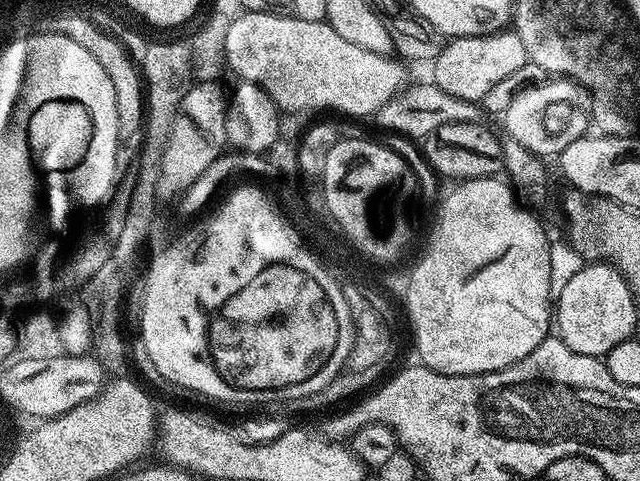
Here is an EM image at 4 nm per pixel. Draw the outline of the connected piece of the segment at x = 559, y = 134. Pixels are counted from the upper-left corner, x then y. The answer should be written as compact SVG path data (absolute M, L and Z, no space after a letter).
M544 79L516 93L502 115L504 133L513 137L526 151L541 159L555 158L574 139L585 136L590 129L590 115L580 111L576 99L575 81L571 79Z

